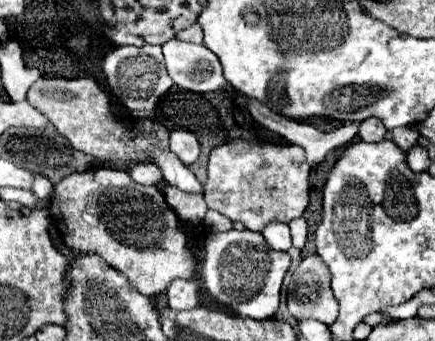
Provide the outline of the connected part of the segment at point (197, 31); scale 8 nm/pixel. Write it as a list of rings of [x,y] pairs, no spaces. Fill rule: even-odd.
[[[195,23],[193,27],[181,31],[177,37],[185,39],[185,41],[191,41],[191,43],[203,43],[203,29],[201,29],[199,23]]]

